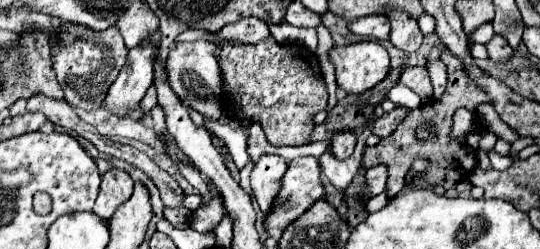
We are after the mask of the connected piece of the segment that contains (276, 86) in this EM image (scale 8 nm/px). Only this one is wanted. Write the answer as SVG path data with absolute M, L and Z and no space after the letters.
M268 39L256 45L244 45L240 41L226 43L220 47L218 55L226 83L226 105L234 113L232 117L244 123L260 121L270 145L302 145L302 139L308 139L312 135L316 127L312 119L314 113L318 113L318 109L326 109L328 105L328 91L324 85L316 53L312 53L304 45L294 45L294 43L280 45L274 39Z

